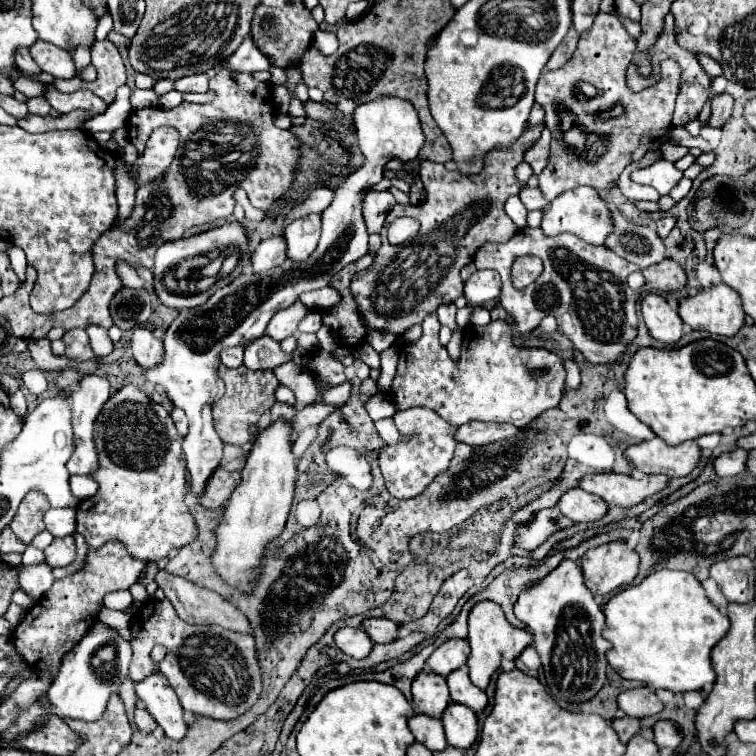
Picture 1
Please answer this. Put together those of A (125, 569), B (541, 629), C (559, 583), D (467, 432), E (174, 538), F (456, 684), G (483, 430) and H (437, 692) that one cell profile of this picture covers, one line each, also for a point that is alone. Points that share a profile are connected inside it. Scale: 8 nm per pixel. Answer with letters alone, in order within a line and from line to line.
A
B C
D G
E
F
H

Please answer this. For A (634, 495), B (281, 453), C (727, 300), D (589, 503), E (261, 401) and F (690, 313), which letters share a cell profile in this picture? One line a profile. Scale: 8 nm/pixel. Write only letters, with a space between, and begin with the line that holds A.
A
B
C F
D
E

